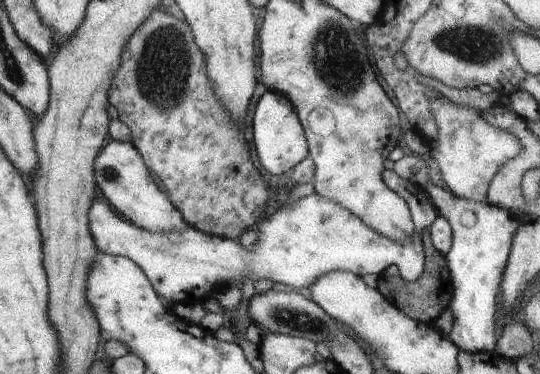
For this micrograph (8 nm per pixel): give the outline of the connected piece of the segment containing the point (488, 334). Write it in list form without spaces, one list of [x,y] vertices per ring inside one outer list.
[[[427,183],[423,189],[430,196],[439,214],[449,221],[452,228],[451,250],[444,256],[450,272],[449,292],[452,296],[448,306],[454,316],[453,329],[448,338],[461,351],[493,353],[497,348],[495,338],[497,292],[520,222],[516,221],[509,209],[499,208],[486,200],[483,202],[465,200],[434,183]]]

